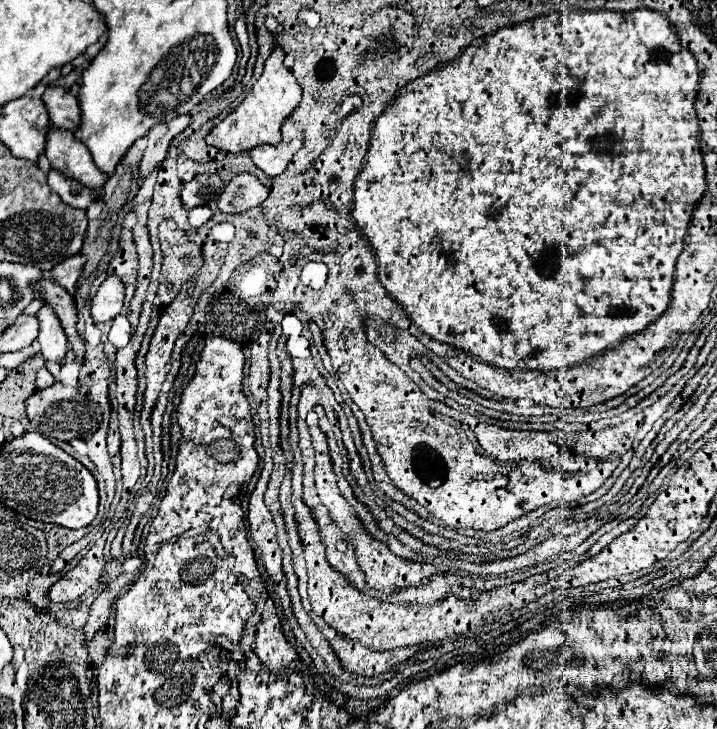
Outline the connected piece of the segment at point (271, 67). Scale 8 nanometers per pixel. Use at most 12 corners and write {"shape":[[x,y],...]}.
{"shape":[[275,46],[245,100],[207,134],[225,152],[277,144],[301,88]]}

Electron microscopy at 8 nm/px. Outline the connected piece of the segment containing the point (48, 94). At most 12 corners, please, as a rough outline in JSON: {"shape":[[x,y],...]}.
{"shape":[[47,86],[41,100],[55,128],[79,126],[77,96]]}

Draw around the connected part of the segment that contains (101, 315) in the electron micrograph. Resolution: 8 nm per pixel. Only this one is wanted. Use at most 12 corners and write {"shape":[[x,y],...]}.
{"shape":[[107,276],[91,302],[95,324],[113,320],[123,306],[123,282]]}

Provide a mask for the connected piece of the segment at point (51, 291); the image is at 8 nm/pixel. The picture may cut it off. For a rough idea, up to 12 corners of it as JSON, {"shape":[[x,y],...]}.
{"shape":[[35,280],[31,288],[59,318],[77,360],[85,342],[79,338],[77,306],[65,288],[51,280]]}

